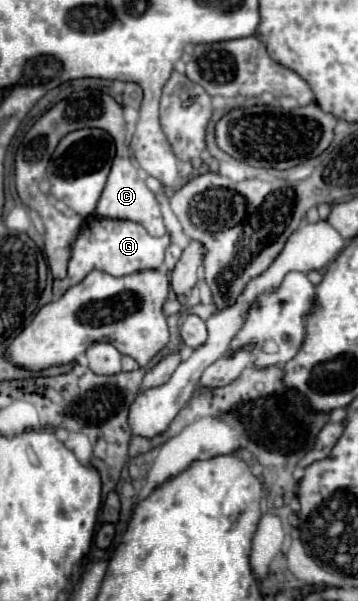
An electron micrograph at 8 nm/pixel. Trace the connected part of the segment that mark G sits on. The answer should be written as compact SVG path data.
M100 216L86 218L78 238L72 244L68 276L64 280L54 280L54 296L60 298L68 288L80 284L92 270L102 270L110 276L128 276L130 272L140 272L146 268L158 270L164 262L164 252L168 246L170 246L168 234L154 238L136 222L112 220L112 218L100 218Z

